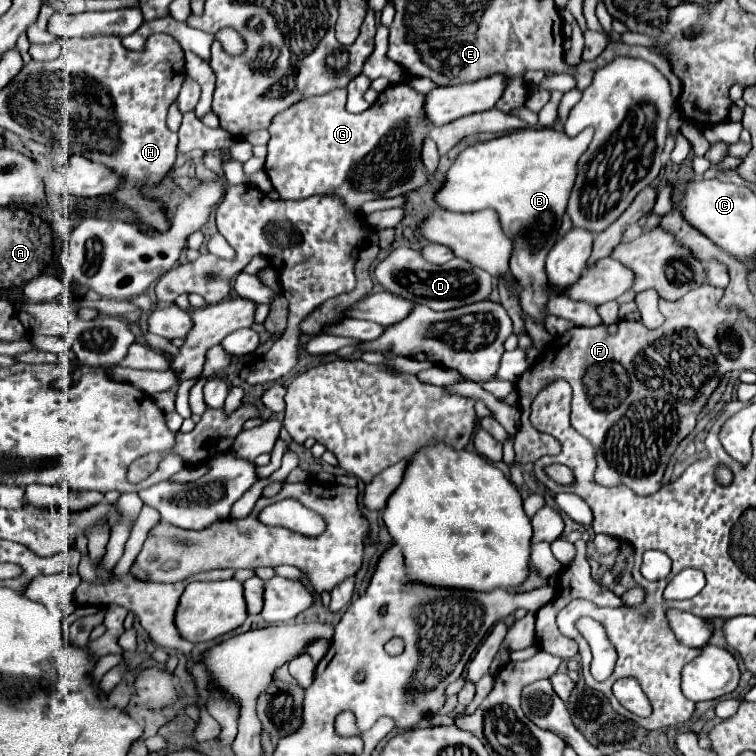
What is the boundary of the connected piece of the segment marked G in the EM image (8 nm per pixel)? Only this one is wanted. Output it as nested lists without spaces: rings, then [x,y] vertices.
[[[411,78],[411,86],[407,82],[391,84],[379,94],[377,102],[361,114],[349,114],[345,110],[347,90],[339,88],[323,96],[301,100],[275,116],[273,124],[269,126],[271,140],[265,170],[271,176],[273,188],[279,192],[279,196],[285,200],[299,200],[313,194],[337,194],[351,210],[359,210],[367,200],[393,198],[425,186],[429,178],[419,152],[423,140],[427,138],[429,124],[427,116],[423,116],[423,100],[431,88],[437,88],[437,84],[427,78]]]

